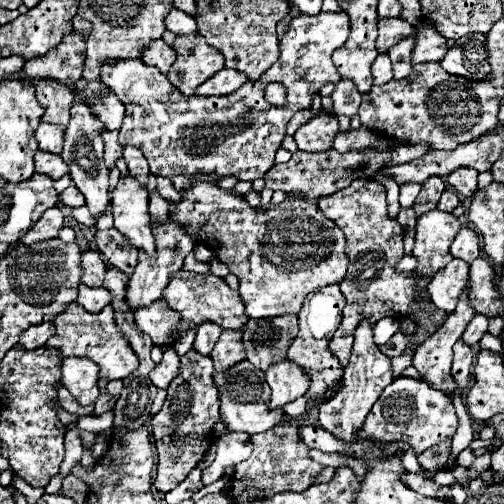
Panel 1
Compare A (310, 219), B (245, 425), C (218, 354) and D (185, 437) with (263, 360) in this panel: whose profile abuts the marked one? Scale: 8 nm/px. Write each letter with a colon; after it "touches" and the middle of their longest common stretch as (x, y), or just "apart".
A: touches (274, 316)
B: touches (254, 365)
C: touches (243, 345)
D: apart

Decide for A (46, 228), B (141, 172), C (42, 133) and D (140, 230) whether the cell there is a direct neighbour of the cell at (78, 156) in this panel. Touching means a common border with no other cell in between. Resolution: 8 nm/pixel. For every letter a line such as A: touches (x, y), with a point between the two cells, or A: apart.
A: apart
B: apart
C: touches (64, 140)
D: touches (111, 198)

